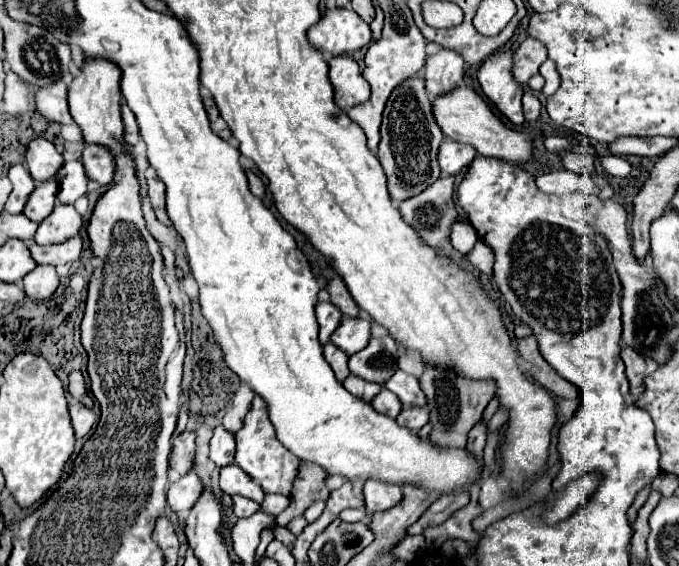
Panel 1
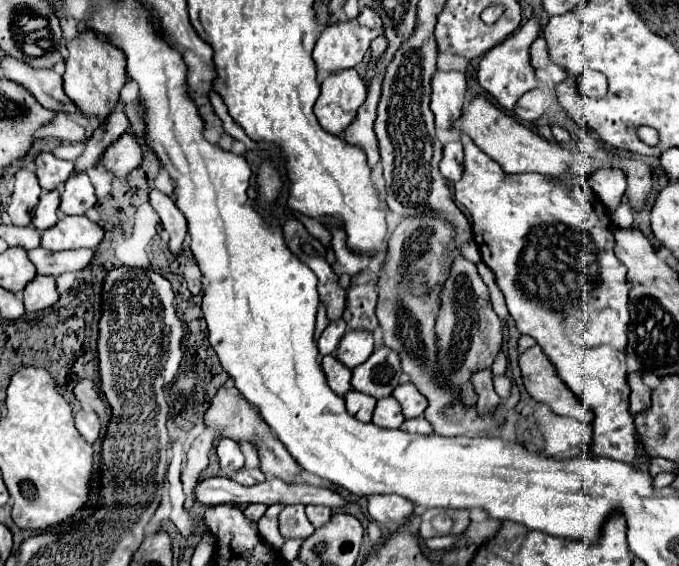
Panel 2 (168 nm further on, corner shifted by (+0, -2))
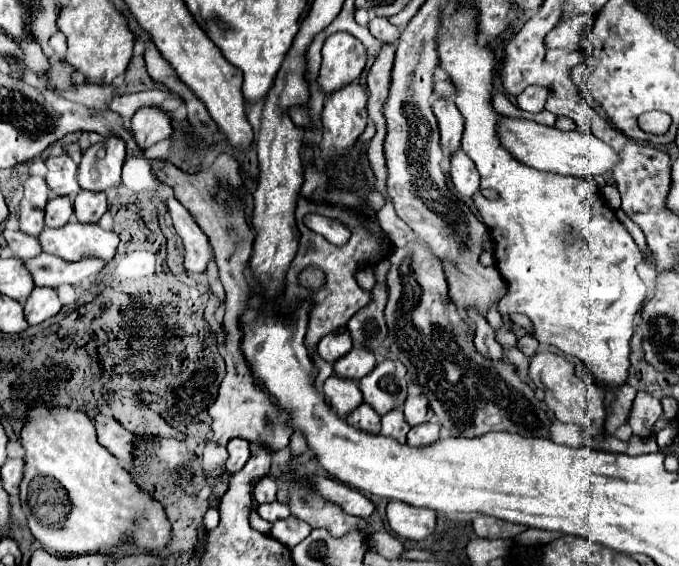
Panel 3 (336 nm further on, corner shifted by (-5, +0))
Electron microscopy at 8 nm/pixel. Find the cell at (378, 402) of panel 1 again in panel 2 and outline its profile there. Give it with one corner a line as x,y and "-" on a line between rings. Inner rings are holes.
385,397
377,401
375,413
373,413
373,423
379,427
387,427
387,429
397,429
401,423
405,421
401,407
397,403
395,397

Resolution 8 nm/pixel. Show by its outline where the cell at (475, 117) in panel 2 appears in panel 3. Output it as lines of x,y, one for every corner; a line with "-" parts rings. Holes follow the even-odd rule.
502,117
500,125
498,125
498,135
502,139
502,145
518,161
526,163
528,167
540,169
540,171
592,179
592,177
598,177
598,175
606,175
608,171
612,171
620,163
618,153
608,143
594,137
592,133
560,131
556,127
538,125
538,123
532,123
532,121
526,121
526,119

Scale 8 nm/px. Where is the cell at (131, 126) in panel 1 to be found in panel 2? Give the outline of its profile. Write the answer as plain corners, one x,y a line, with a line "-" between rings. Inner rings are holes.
113,111
113,115
109,115
109,119
99,125
93,133
93,137
87,141
87,149
85,153
77,159
75,163
75,171
85,171
89,167
95,167
99,157
103,155
103,151
115,143
125,131
129,129
129,119
123,111

